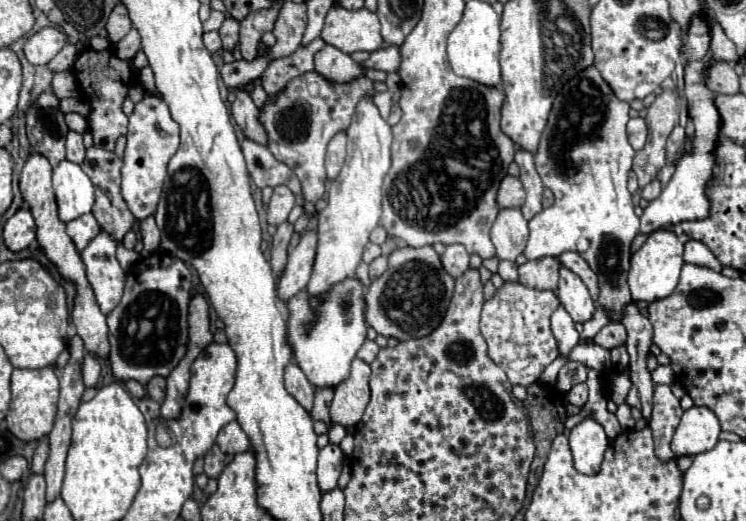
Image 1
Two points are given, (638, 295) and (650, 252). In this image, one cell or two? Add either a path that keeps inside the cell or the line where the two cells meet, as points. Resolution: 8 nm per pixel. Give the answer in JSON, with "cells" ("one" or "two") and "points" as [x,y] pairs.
{"cells":"one","points":[[656,285]]}

